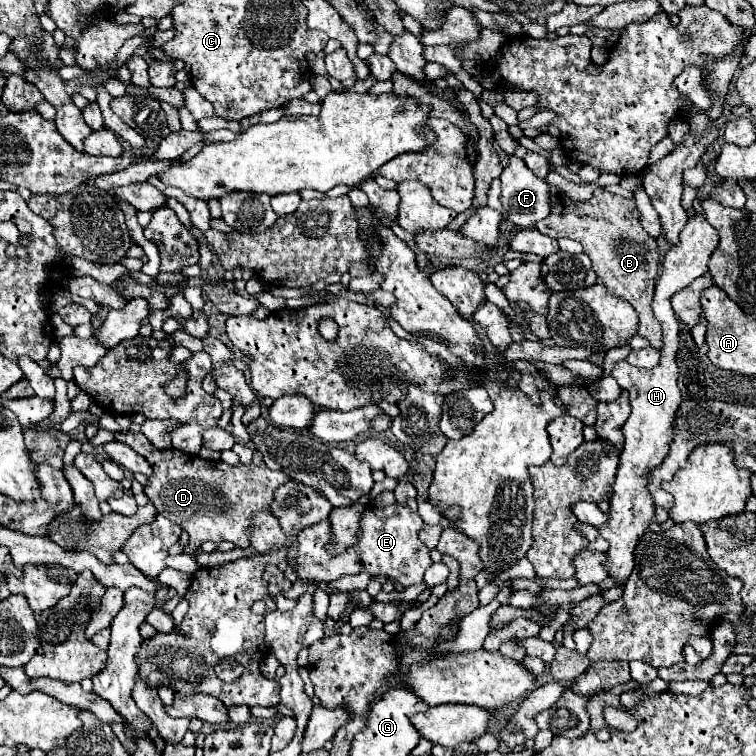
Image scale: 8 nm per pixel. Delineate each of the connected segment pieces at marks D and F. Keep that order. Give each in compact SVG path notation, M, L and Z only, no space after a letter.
M114 433L116 441L130 445L140 453L152 467L152 475L144 493L154 503L160 515L178 523L188 535L190 545L184 554L189 555L198 566L196 547L204 541L232 541L240 549L250 547L250 525L252 517L260 509L270 509L274 489L288 481L284 471L272 471L266 467L262 453L256 451L252 463L248 465L228 465L224 461L210 461L198 455L188 455L178 449L156 449L142 433Z
M512 155L500 179L500 203L514 225L532 227L550 215L550 185L534 177L522 159Z

